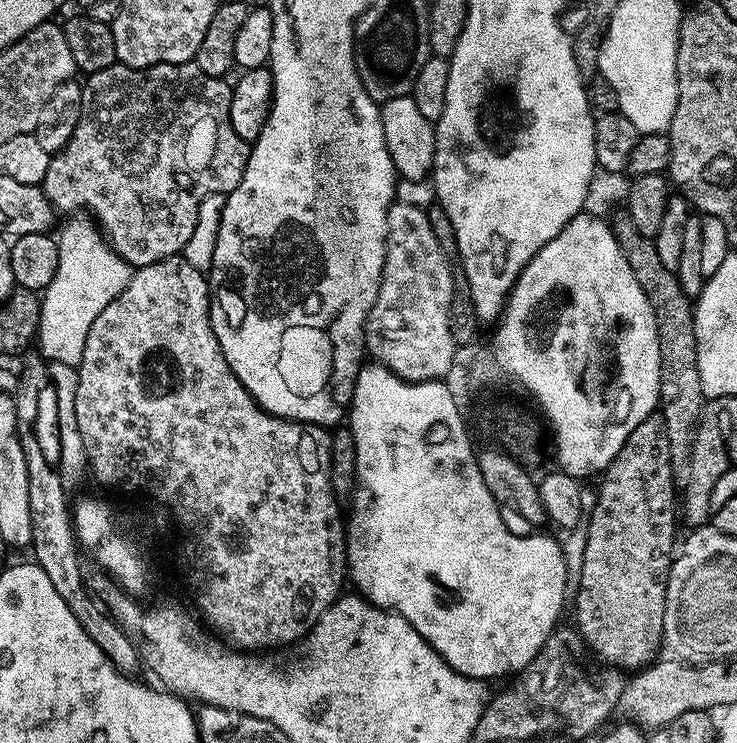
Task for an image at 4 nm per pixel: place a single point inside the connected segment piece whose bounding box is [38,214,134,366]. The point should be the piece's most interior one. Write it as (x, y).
(91, 274)

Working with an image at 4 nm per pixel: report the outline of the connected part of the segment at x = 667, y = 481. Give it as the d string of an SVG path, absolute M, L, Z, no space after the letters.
M659 414L647 416L634 426L634 434L626 438L614 462L604 469L602 479L596 501L593 504L591 501L586 516L586 554L582 554L582 574L574 582L575 592L577 588L574 624L597 661L621 670L639 670L653 663L658 656L656 651L662 648L666 586L678 544L678 488L672 485L670 442L666 438L664 419Z

